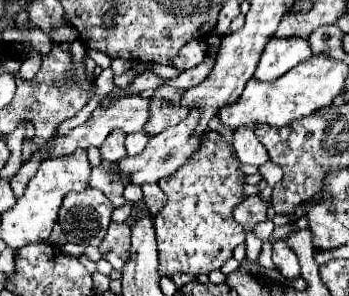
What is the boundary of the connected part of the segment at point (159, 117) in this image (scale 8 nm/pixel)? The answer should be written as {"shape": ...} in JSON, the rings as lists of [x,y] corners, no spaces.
{"shape":[[[157,90],[153,92],[151,96],[151,110],[149,110],[149,122],[145,124],[143,132],[147,136],[155,136],[163,130],[167,130],[169,126],[175,126],[177,122],[185,120],[187,118],[187,110],[183,110],[181,106],[175,106],[175,108],[161,108],[161,104],[157,104]]]}

